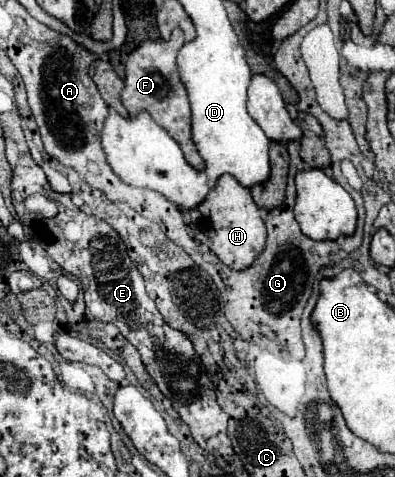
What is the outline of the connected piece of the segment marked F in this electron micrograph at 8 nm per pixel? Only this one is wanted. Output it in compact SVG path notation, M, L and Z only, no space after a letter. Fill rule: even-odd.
M173 30L171 40L147 40L137 50L133 50L125 64L125 88L121 92L121 102L127 108L129 116L137 116L139 112L149 112L153 120L169 132L169 136L181 146L185 160L195 168L203 170L205 164L193 144L191 138L191 112L189 112L189 100L183 82L177 74L177 52L185 44L181 30Z

